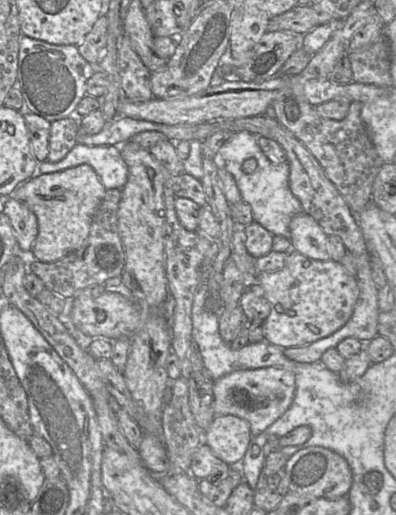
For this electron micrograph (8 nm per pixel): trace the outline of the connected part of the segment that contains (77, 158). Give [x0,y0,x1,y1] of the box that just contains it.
[37,143,128,190]

